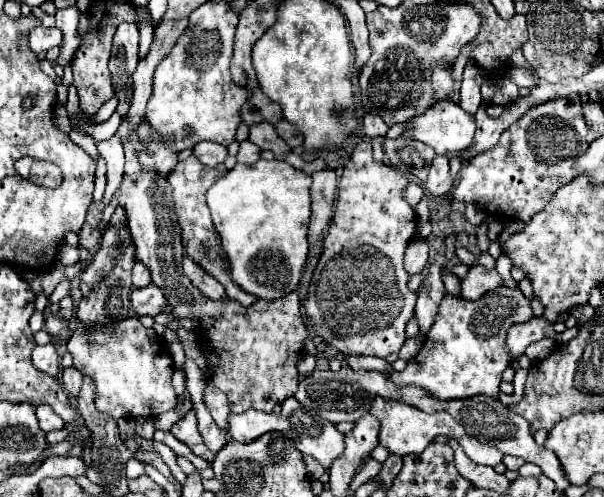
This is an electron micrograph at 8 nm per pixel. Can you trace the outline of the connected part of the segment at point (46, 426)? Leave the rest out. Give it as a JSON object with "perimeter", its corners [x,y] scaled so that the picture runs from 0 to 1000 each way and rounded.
{"perimeter":[[[66,811],[60,819],[60,839],[66,847],[66,863],[76,867],[76,871],[86,867],[86,863],[103,863],[106,859],[106,847],[79,815],[73,815],[73,811]]]}

